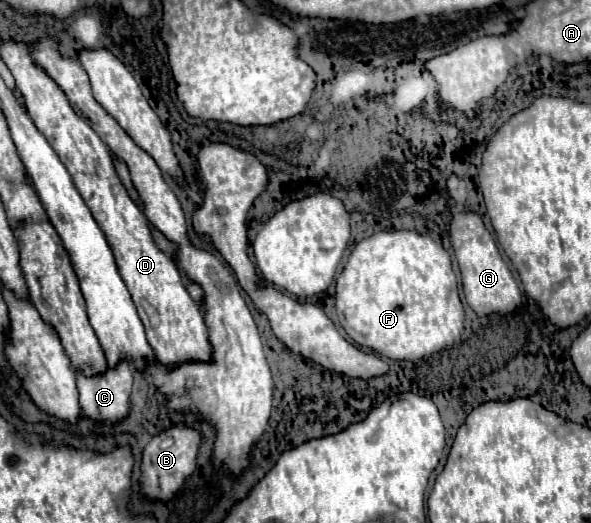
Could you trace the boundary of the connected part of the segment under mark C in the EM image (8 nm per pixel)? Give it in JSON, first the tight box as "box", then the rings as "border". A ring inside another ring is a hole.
{"box":[77,361,133,423],"border":[[[119,361],[115,367],[107,367],[107,371],[99,375],[85,375],[77,371],[83,415],[105,423],[115,423],[127,417],[131,385],[133,377],[127,361]]]}

